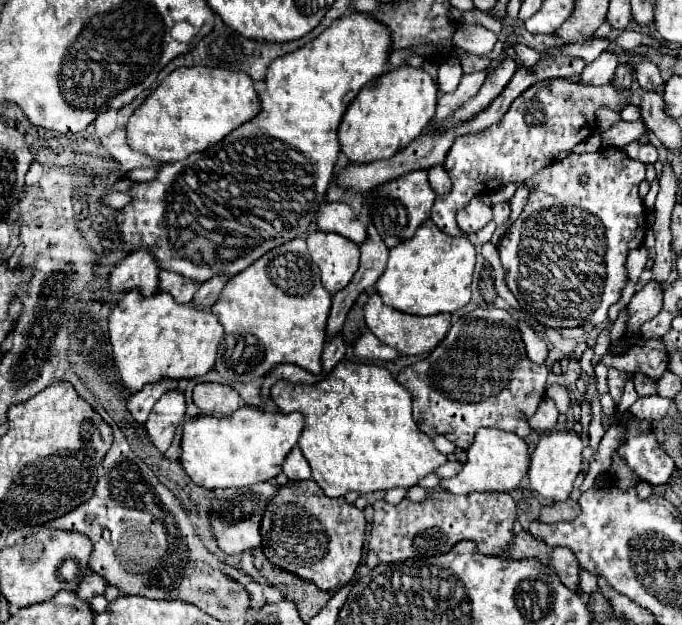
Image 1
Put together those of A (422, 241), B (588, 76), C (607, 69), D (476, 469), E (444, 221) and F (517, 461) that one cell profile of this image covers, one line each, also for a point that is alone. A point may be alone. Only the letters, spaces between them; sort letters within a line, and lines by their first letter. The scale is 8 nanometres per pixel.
A
B C
D F
E

